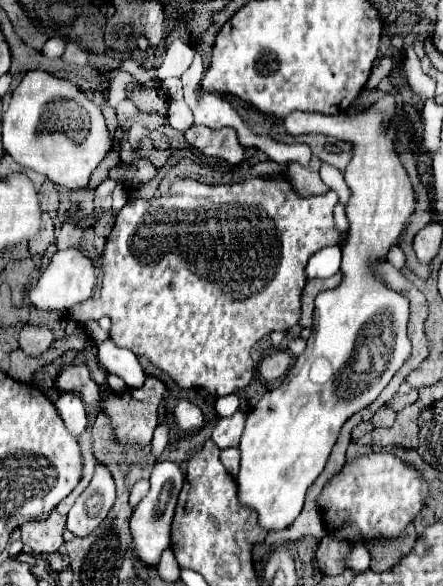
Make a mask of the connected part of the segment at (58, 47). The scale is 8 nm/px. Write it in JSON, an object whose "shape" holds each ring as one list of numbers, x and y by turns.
{"shape":[[58,37,50,38,43,47,43,55,47,55,49,59,53,57,61,57,64,53,66,43]]}

